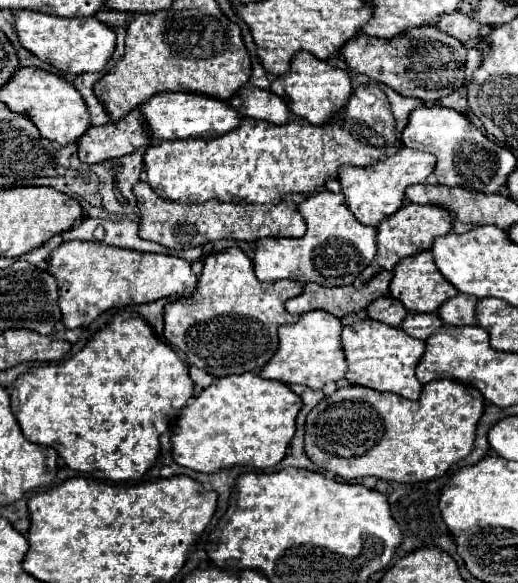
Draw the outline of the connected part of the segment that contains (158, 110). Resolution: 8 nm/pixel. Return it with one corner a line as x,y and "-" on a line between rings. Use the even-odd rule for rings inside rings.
162,92
152,96
148,102
140,106
144,118
148,118
148,126
152,126
154,138
160,140
186,140
186,138
216,138
240,126
242,118
238,112
224,100
198,96
190,92

